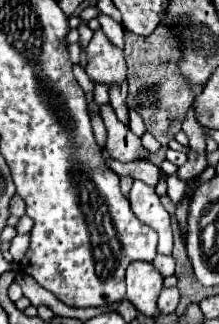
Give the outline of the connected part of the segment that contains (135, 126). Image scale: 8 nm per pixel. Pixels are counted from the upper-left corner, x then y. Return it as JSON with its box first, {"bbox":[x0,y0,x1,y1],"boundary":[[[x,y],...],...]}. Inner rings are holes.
{"bbox":[130,109,146,137],"boundary":[[[130,109],[130,129],[132,129],[132,133],[136,135],[136,137],[142,137],[142,133],[146,131],[146,127],[144,127],[144,119],[138,115],[138,111],[134,111],[134,109]]]}

